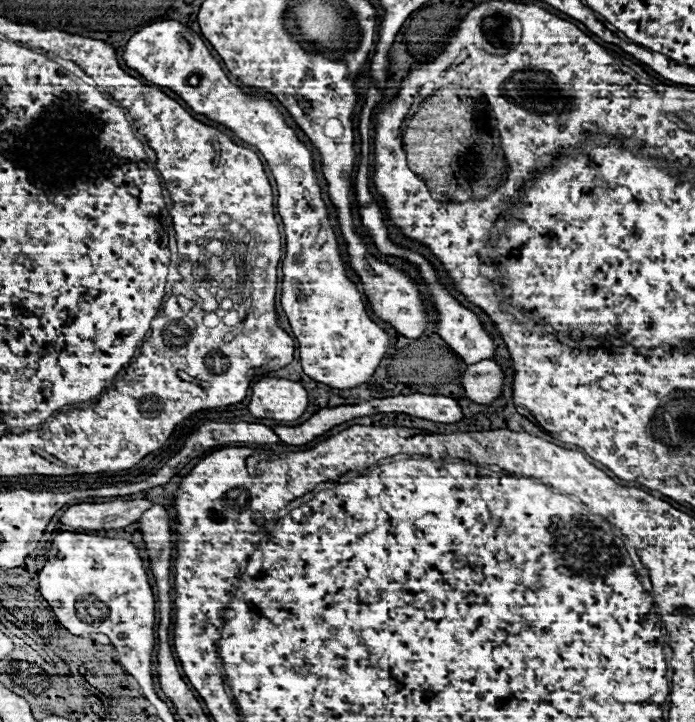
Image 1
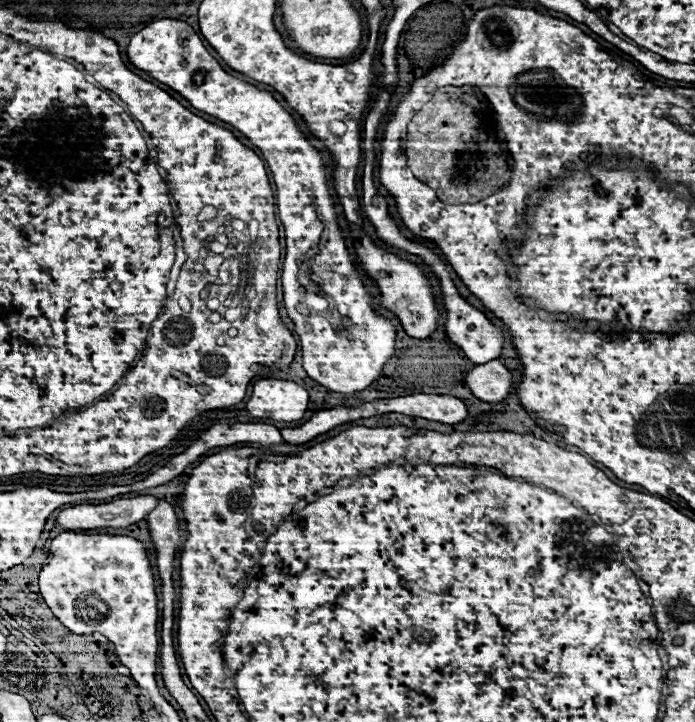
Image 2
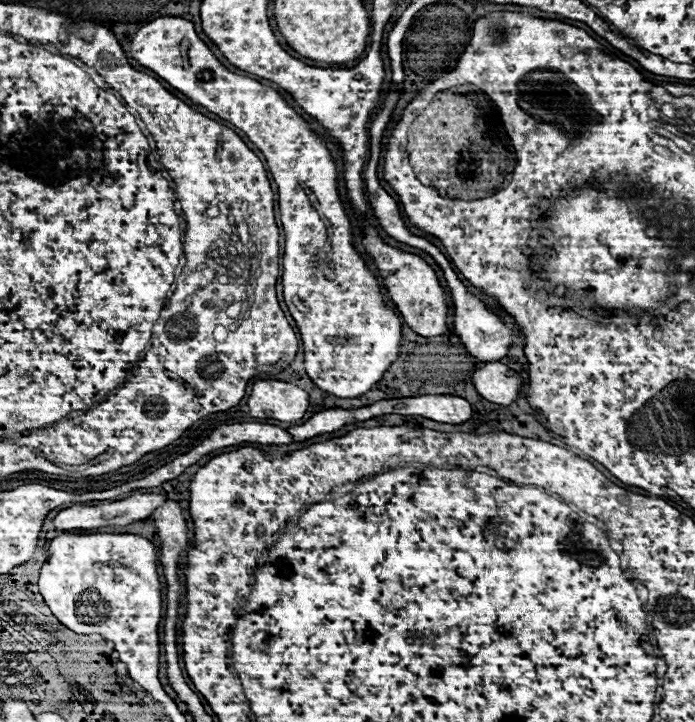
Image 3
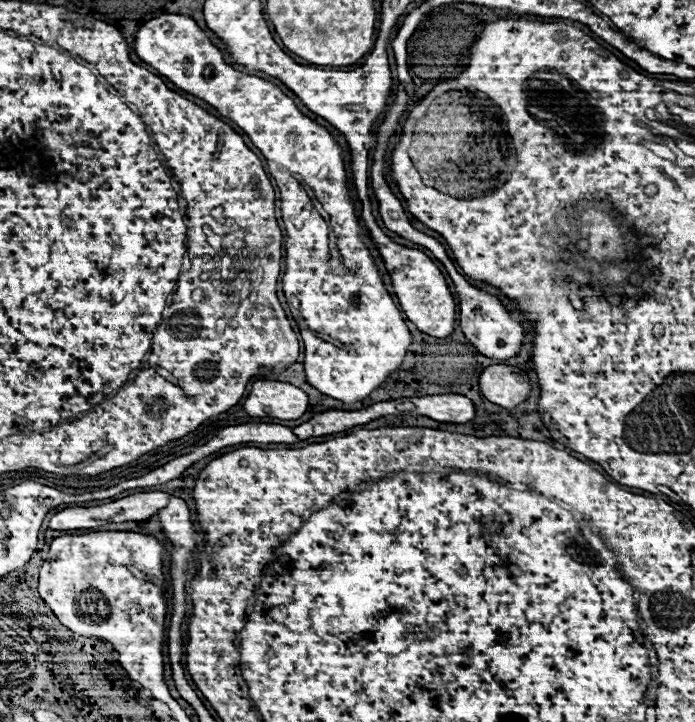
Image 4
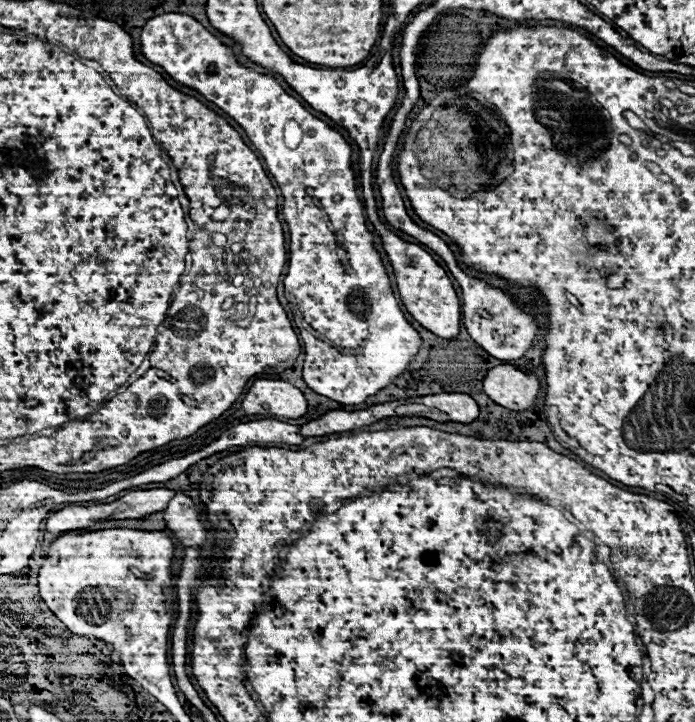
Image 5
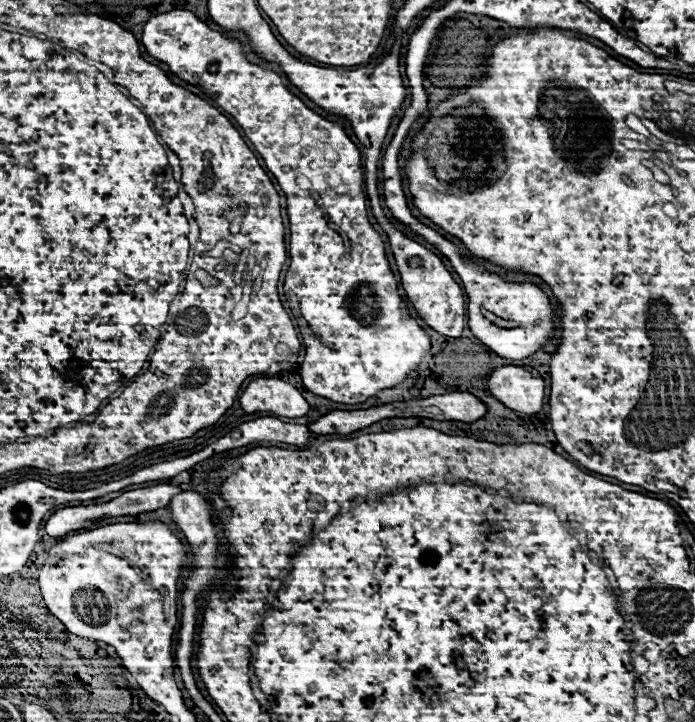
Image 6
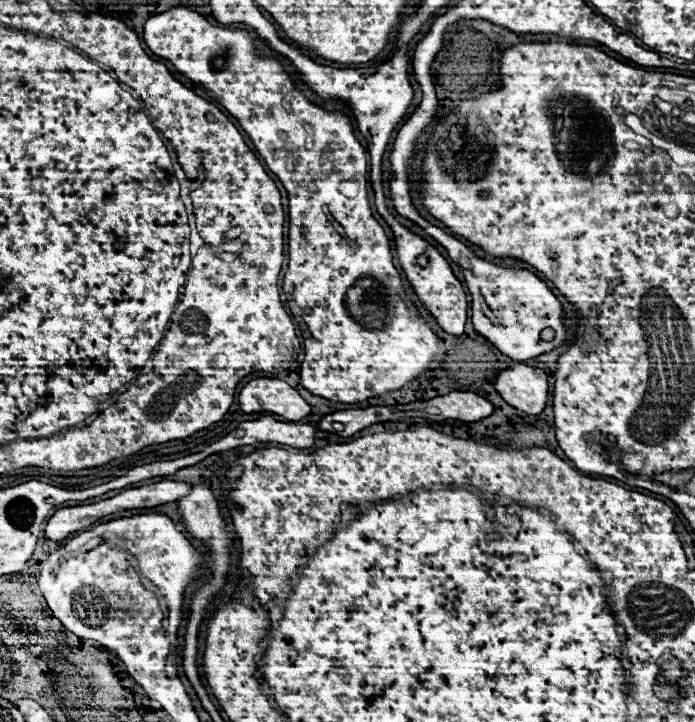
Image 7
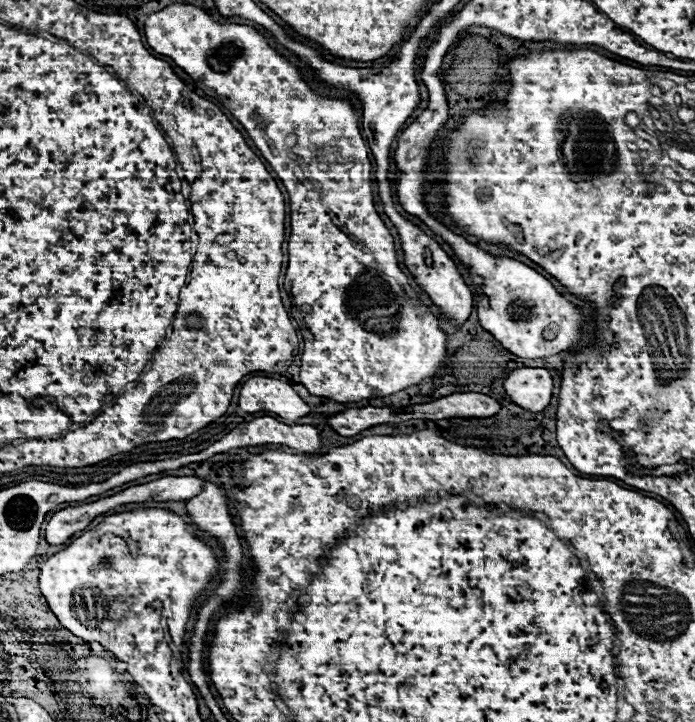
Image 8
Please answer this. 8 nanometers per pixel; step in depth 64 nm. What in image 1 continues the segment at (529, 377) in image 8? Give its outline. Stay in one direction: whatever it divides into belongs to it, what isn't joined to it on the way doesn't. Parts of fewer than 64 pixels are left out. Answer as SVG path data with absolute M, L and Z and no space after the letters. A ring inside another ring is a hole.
M482 360L466 368L462 376L462 388L472 402L490 404L502 394L504 380L506 374L494 360Z

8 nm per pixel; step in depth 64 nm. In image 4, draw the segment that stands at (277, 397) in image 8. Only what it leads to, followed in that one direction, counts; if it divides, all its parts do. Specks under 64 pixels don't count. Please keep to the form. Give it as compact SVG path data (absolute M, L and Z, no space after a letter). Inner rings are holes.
M258 380L252 384L252 390L244 402L244 410L250 416L270 416L280 420L298 420L308 408L308 396L288 384Z

